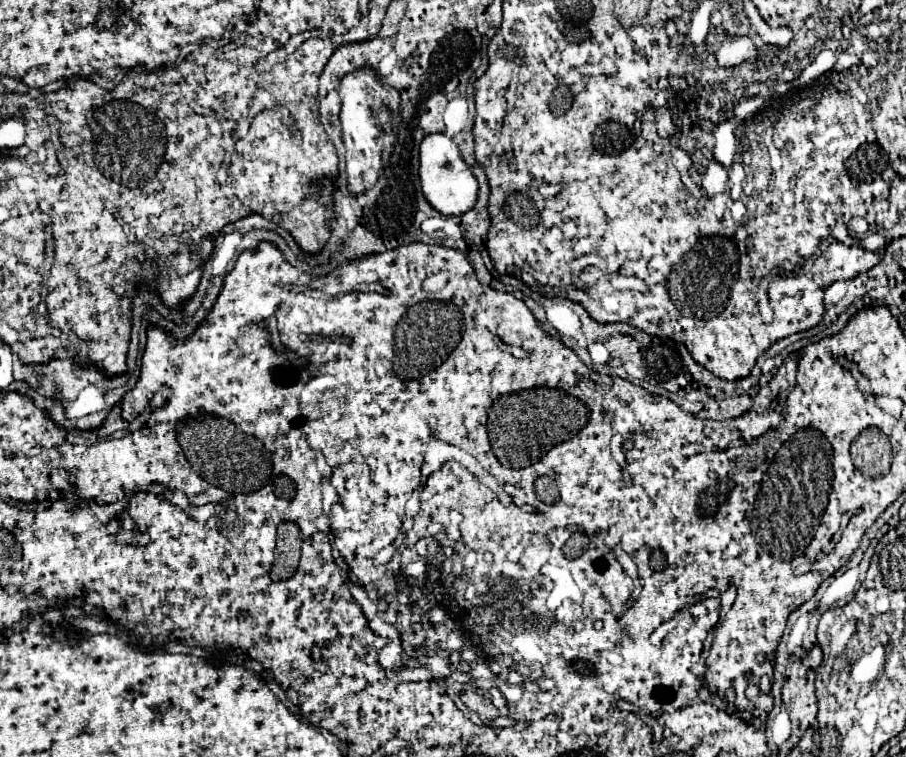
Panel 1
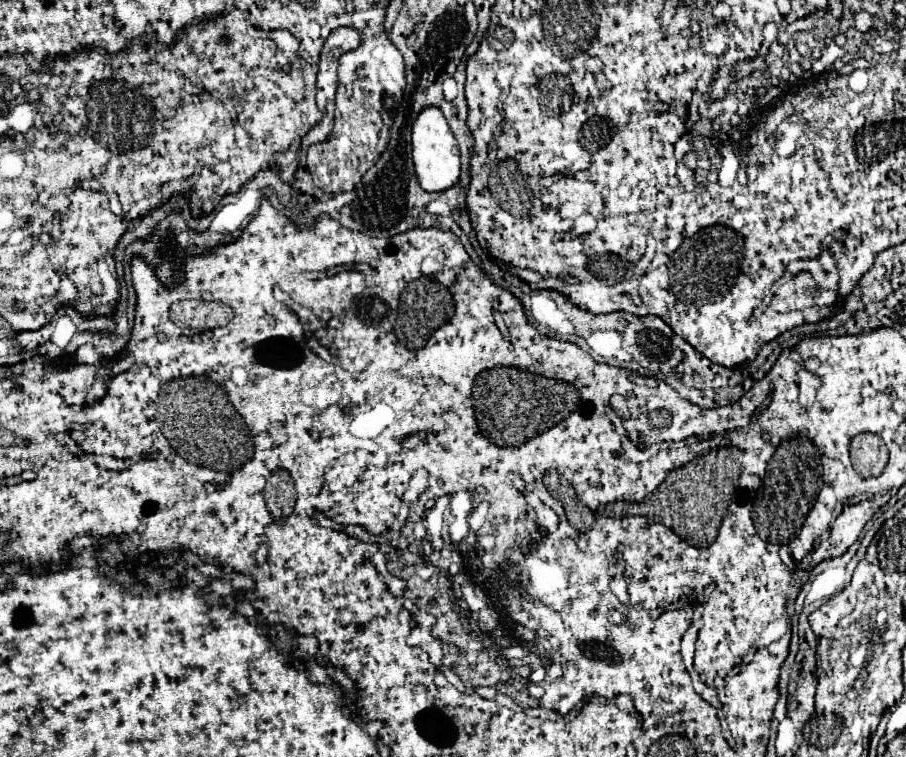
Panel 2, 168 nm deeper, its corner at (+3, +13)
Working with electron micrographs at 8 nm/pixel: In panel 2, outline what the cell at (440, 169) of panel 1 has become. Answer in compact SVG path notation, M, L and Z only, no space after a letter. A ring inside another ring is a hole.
M424 108L412 126L412 158L416 166L416 176L426 192L440 192L454 186L460 178L460 150L456 138L440 108Z

